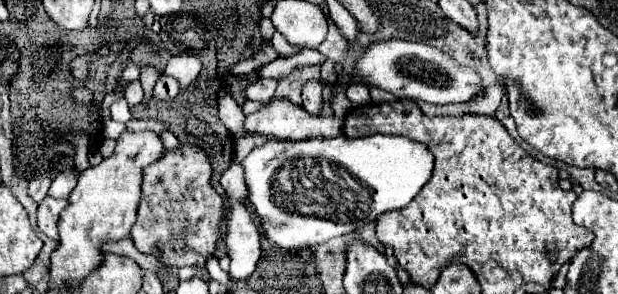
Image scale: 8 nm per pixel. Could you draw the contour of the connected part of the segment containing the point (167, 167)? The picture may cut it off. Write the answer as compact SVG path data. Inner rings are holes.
M180 143L178 149L166 149L164 155L144 169L142 173L142 201L138 207L138 219L132 227L132 241L140 253L148 253L160 259L166 267L200 267L206 269L206 261L214 257L216 245L222 239L220 225L224 221L224 199L212 187L212 165L206 151L196 143Z

